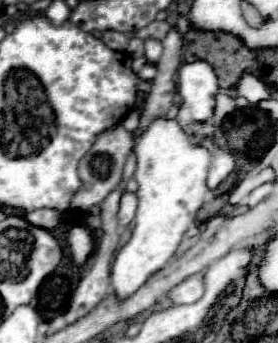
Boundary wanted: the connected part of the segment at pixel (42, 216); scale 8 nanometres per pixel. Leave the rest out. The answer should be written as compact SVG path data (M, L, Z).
M39 209L39 211L33 211L31 215L27 215L27 221L31 225L35 225L35 227L53 231L57 227L57 223L59 223L59 213L51 211L51 209Z

